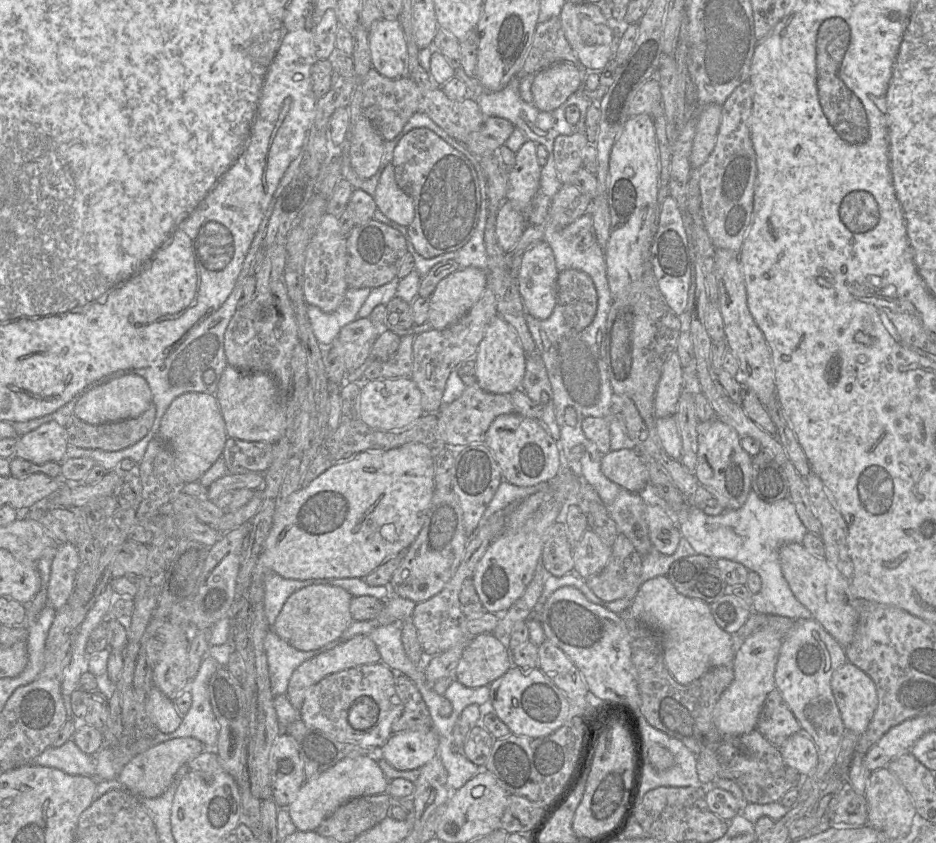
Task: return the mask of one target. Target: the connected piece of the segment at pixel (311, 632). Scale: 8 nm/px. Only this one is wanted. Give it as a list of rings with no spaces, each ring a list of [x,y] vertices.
[[[306,586],[291,594],[286,600],[271,630],[296,650],[318,650],[338,639],[353,622],[350,613],[352,598],[350,593],[338,586]]]

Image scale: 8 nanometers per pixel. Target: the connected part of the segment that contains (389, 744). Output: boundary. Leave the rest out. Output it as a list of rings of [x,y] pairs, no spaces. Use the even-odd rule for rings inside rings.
[[[433,729],[393,734],[372,754],[397,770],[420,769],[438,755],[438,737]]]

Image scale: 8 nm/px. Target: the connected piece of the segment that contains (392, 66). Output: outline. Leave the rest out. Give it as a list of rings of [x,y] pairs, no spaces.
[[[381,18],[368,29],[372,67],[390,78],[408,76],[408,48],[398,18]]]

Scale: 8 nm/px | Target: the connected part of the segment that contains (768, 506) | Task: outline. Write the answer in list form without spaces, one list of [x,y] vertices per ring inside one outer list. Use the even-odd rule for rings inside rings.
[[[751,491],[741,508],[726,510],[718,516],[709,516],[694,507],[683,507],[669,517],[696,554],[740,563],[760,576],[761,589],[753,595],[753,612],[792,620],[812,619],[811,612],[792,593],[779,561],[780,547],[787,543],[801,544],[808,532],[789,497],[766,503]]]

